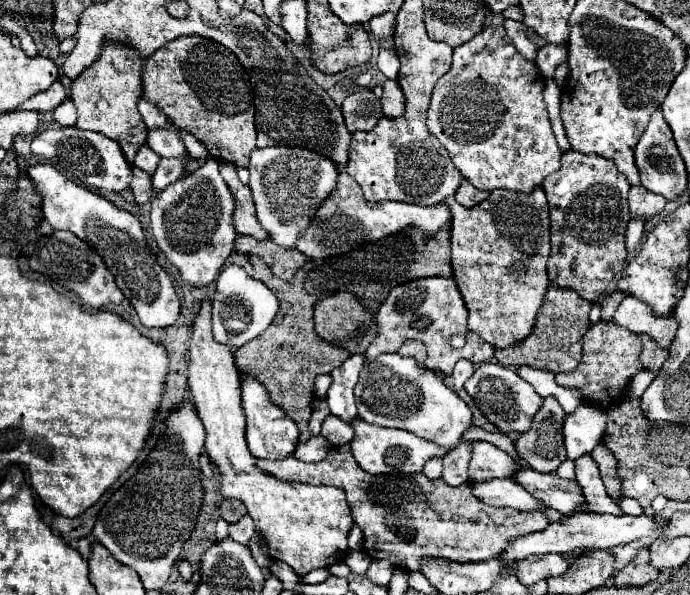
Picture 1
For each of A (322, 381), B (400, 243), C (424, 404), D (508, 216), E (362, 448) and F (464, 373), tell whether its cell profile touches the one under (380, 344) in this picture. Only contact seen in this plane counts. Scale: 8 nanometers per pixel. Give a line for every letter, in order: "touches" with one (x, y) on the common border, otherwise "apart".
A: apart
B: touches (407, 282)
C: touches (381, 354)
D: touches (467, 315)
E: apart
F: touches (457, 362)

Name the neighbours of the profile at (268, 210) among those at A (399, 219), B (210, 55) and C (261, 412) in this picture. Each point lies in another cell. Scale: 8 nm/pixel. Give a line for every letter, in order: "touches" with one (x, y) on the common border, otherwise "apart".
A: touches (319, 206)
B: touches (249, 156)
C: apart

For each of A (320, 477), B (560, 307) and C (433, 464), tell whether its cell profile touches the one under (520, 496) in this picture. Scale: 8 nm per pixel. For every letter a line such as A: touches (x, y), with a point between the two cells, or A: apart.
A: touches (507, 507)
B: apart
C: apart

